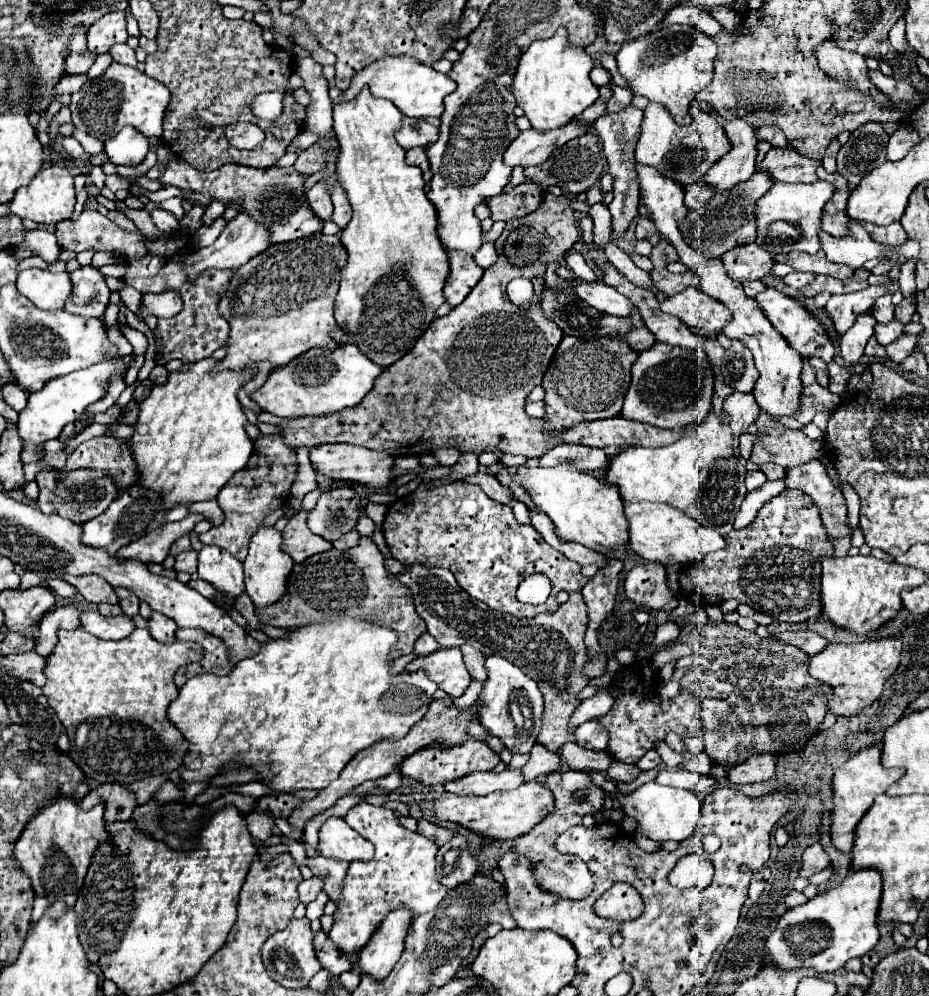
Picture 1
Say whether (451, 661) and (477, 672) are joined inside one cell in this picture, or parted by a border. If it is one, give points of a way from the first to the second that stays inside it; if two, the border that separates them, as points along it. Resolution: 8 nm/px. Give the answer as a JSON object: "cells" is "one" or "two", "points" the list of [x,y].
{"cells":"two","points":[[459,648],[463,656],[463,663],[465,669],[468,671],[469,677],[471,678],[472,682]]}

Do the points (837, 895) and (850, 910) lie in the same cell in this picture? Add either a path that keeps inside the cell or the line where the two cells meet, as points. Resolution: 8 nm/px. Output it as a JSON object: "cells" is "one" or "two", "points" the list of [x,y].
{"cells":"one","points":[[847,900]]}

